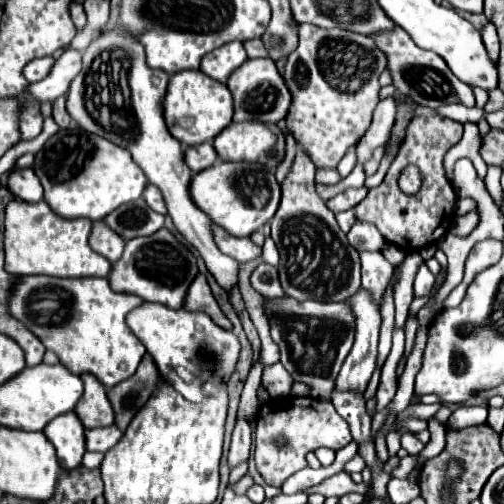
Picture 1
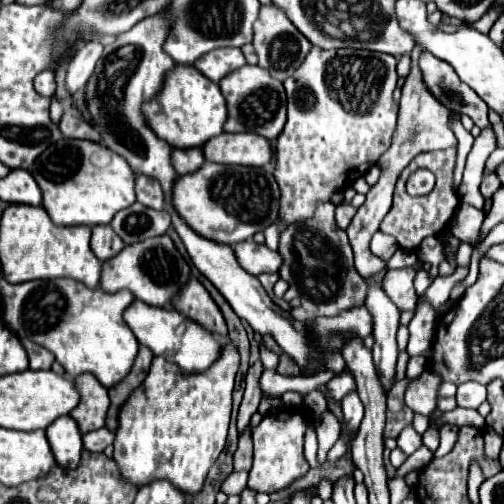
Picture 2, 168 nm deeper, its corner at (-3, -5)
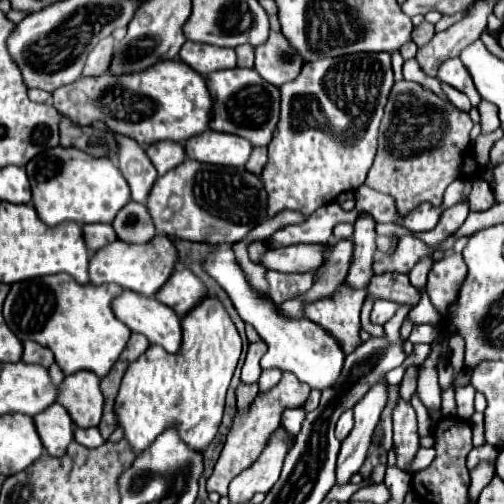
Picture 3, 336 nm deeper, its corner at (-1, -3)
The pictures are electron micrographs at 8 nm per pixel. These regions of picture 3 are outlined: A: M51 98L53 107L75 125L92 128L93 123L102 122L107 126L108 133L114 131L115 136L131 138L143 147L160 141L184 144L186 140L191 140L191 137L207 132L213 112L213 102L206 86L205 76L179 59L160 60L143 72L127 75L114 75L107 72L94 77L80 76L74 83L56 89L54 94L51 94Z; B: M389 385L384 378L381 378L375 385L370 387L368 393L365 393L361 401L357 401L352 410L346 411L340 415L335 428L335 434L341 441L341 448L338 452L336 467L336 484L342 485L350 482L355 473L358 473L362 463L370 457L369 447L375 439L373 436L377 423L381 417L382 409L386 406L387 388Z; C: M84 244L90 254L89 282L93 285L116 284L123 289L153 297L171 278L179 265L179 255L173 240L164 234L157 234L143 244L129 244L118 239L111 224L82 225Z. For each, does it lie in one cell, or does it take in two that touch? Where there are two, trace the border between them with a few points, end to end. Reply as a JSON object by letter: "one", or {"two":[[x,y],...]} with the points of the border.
{"A":"one","B":{"two":[[351,410],[353,426],[347,436],[341,441]]},"C":{"two":[[117,239],[98,248],[90,255]]}}

